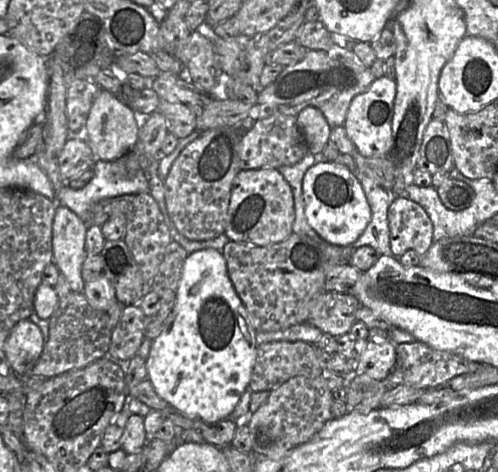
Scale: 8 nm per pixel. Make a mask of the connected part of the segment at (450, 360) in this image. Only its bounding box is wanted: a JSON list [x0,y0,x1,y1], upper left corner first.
[382,342,482,389]

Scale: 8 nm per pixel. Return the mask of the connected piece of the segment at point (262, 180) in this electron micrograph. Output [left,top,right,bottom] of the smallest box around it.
[224,168,293,246]

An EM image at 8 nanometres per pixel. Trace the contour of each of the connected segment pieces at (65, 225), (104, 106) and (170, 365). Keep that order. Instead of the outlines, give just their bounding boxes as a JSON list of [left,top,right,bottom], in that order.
[[52,206,87,293],[83,89,141,161],[146,248,257,423]]

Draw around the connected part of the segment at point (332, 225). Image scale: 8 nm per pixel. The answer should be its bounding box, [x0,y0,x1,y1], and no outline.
[302,161,371,246]

